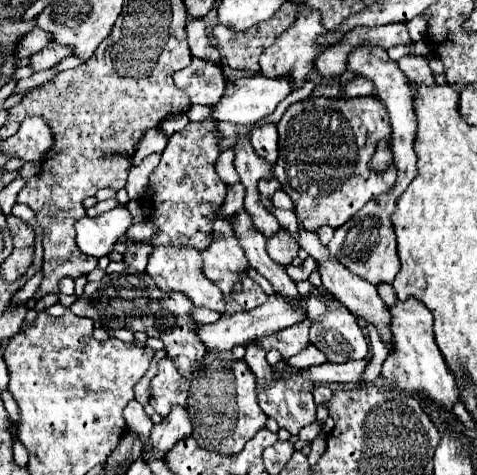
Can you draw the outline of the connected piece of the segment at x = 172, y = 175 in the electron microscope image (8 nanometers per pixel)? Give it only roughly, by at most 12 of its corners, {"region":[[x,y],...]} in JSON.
{"region":[[214,120],[170,136],[144,208],[152,246],[206,250],[226,198]]}

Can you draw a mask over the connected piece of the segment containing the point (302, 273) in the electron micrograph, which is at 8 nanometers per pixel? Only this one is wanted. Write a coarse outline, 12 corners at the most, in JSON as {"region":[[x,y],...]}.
{"region":[[312,258],[304,260],[302,266],[288,264],[286,272],[294,282],[308,280],[318,270]]}

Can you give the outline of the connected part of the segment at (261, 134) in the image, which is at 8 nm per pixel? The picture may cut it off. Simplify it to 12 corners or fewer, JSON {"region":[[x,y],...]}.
{"region":[[276,124],[252,130],[252,148],[270,166],[278,158]]}

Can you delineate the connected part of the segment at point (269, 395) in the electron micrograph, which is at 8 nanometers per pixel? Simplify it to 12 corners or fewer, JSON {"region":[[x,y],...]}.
{"region":[[368,360],[326,362],[256,388],[268,418],[296,436],[316,420],[312,390],[358,382]]}

